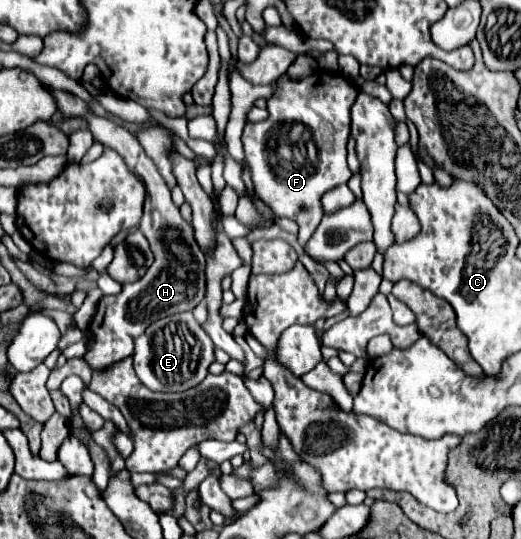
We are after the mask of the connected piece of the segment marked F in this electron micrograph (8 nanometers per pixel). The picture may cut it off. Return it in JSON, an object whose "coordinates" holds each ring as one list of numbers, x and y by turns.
{"coordinates":[[315,71,305,79,289,79,287,75,283,75,277,81,279,89,267,101,269,117,259,123,247,123,241,139,259,199,263,199,263,203,267,203,275,215,293,219,297,223,298,241,301,246,305,246,323,217,323,193,347,183,353,175,347,167,347,139,351,125,351,105,355,103,357,87,343,75,327,71]]}

